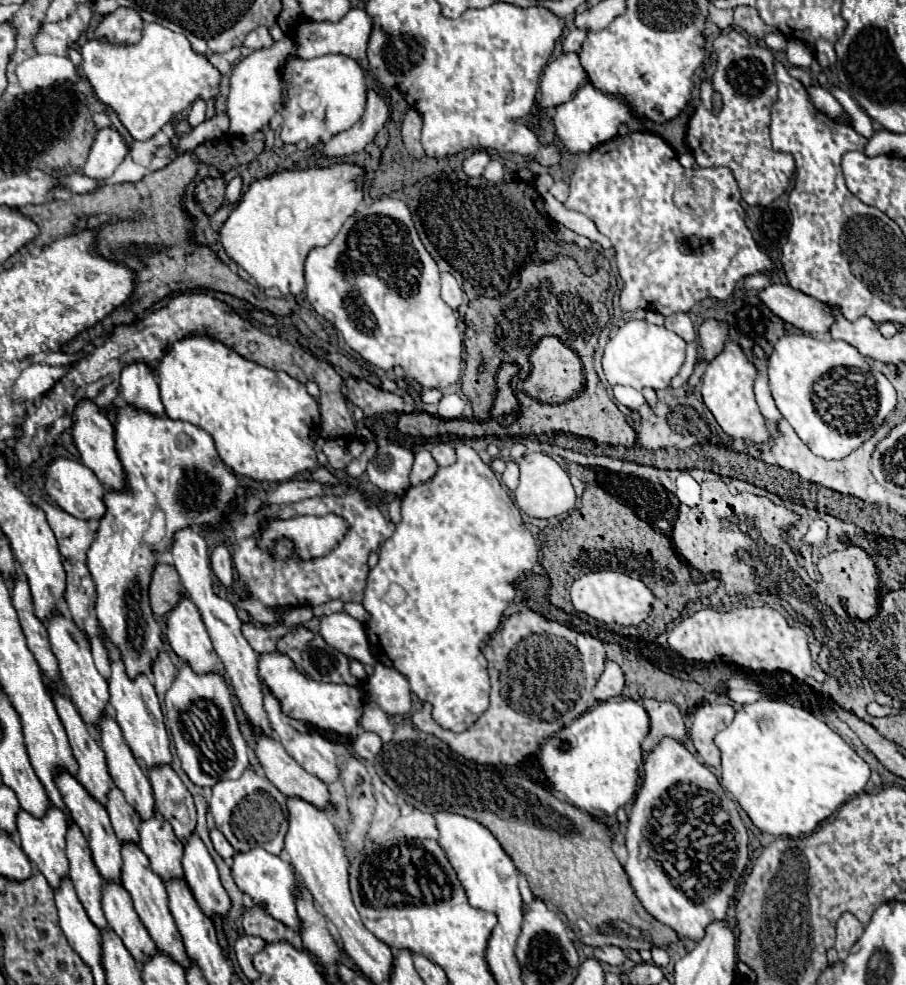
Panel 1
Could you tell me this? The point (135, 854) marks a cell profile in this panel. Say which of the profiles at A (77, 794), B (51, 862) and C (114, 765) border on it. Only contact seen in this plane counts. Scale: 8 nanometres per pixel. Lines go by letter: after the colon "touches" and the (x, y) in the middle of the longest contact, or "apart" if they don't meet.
A: touches (122, 862)
B: apart
C: apart

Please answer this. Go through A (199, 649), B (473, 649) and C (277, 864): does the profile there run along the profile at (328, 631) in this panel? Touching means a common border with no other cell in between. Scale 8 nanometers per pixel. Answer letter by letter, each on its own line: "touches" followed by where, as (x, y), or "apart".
A: apart
B: touches (368, 643)
C: apart

